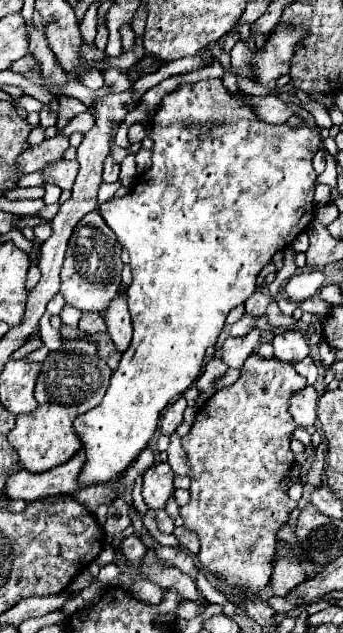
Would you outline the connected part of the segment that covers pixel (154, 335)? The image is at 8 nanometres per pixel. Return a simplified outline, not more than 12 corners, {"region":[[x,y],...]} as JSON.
{"region":[[221,80],[153,116],[99,214],[133,340],[75,418],[125,472],[231,308],[315,216],[319,128]]}

